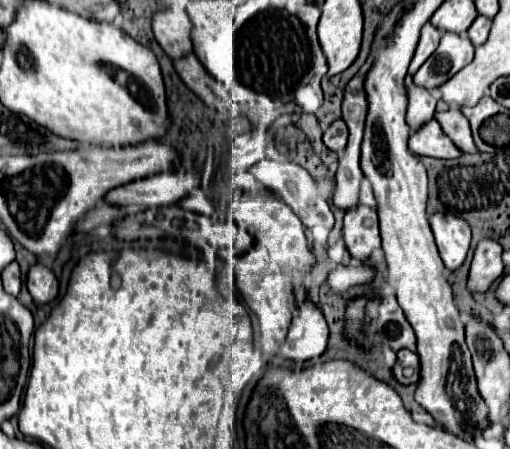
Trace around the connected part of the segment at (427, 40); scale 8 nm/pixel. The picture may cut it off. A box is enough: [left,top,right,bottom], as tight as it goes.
[408,23,442,75]

